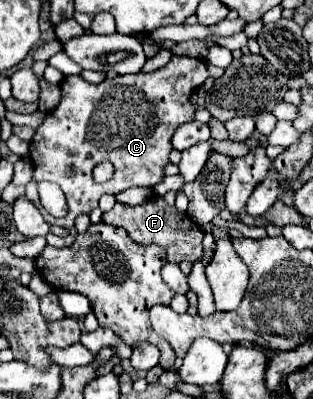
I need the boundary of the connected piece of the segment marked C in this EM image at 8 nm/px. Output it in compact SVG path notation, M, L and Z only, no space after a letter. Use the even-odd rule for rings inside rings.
M172 56L172 60L146 74L108 76L102 84L90 84L82 76L66 76L60 82L62 100L46 114L44 122L32 136L30 162L34 178L26 186L32 204L42 206L36 184L46 180L62 188L68 202L68 216L54 218L38 208L48 224L72 228L80 214L90 214L102 194L118 194L132 186L156 186L164 178L164 166L170 162L172 134L176 126L194 120L194 104L190 96L208 78L208 68L200 58ZM100 160L114 164L114 176L104 184L94 184L92 170Z

